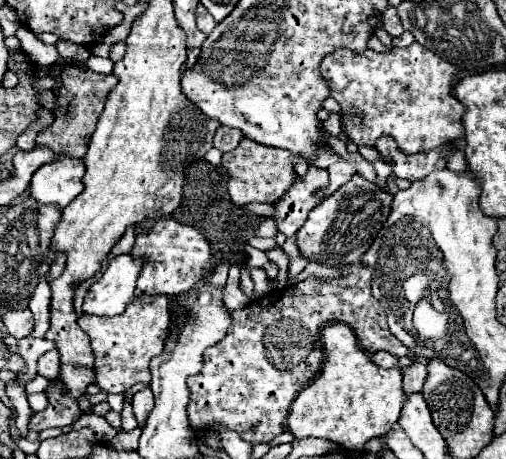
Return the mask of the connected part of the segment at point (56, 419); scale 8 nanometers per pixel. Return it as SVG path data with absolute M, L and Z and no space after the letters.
M51 391L51 395L47 395L47 397L49 397L47 409L37 413L29 421L31 431L39 433L49 427L73 425L73 421L77 421L81 417L81 409L75 403L75 399L67 399L67 395L59 395L59 391Z

